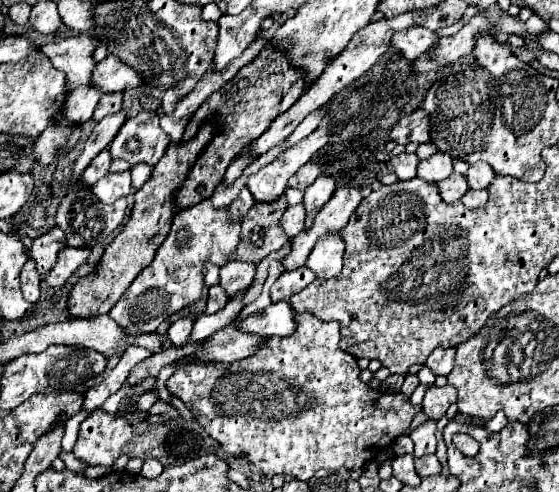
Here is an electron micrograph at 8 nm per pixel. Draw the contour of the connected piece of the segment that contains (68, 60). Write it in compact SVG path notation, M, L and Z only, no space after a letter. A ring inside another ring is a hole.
M79 34L71 38L55 38L41 46L41 52L53 62L57 70L65 74L67 90L73 90L81 84L87 84L95 68L93 50L97 40L89 34Z

